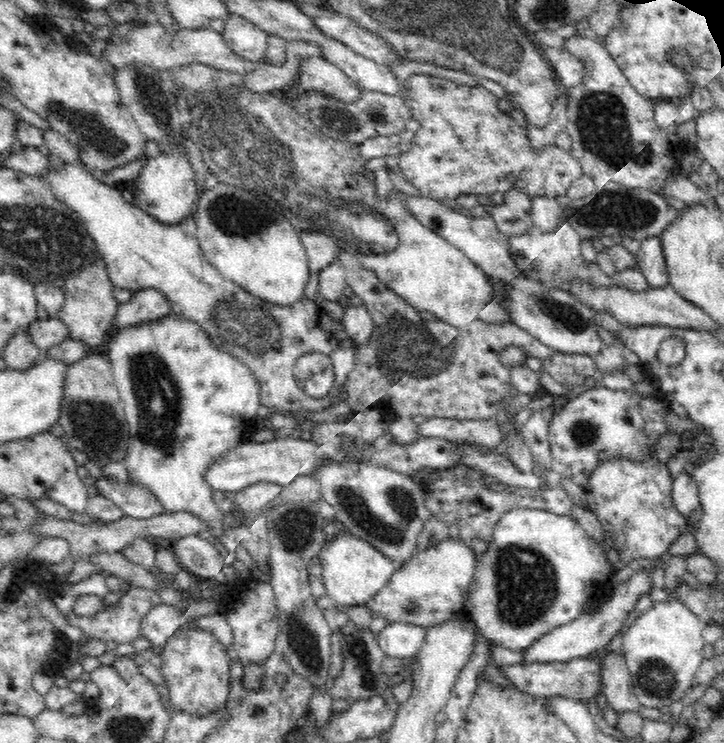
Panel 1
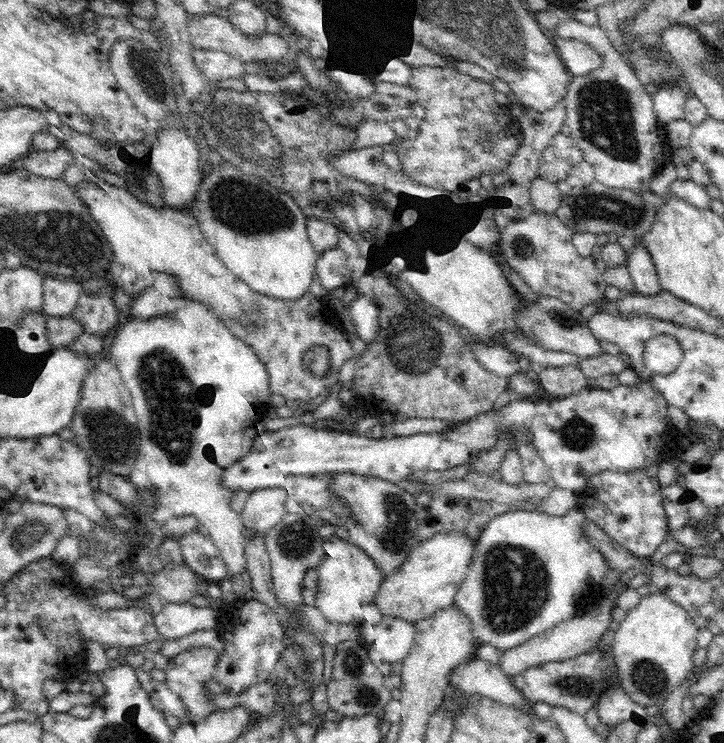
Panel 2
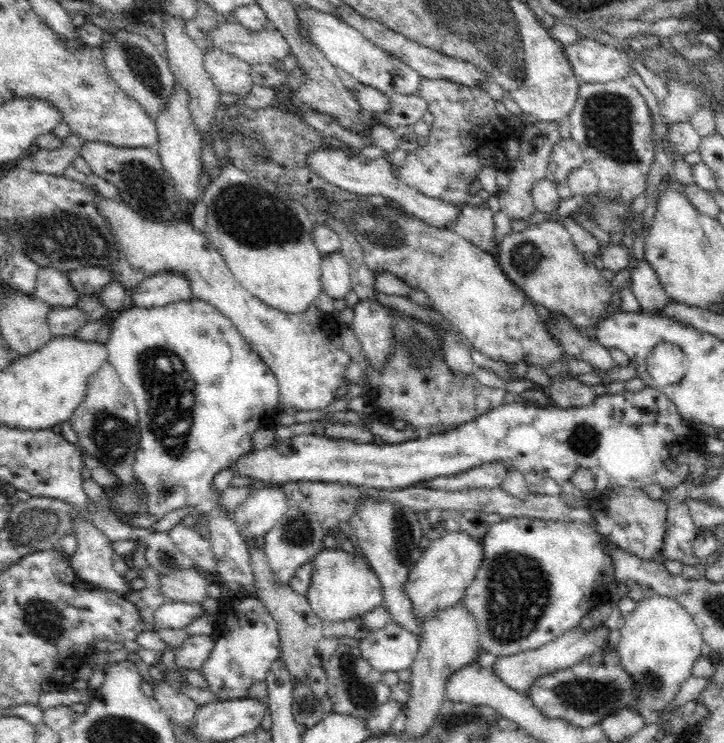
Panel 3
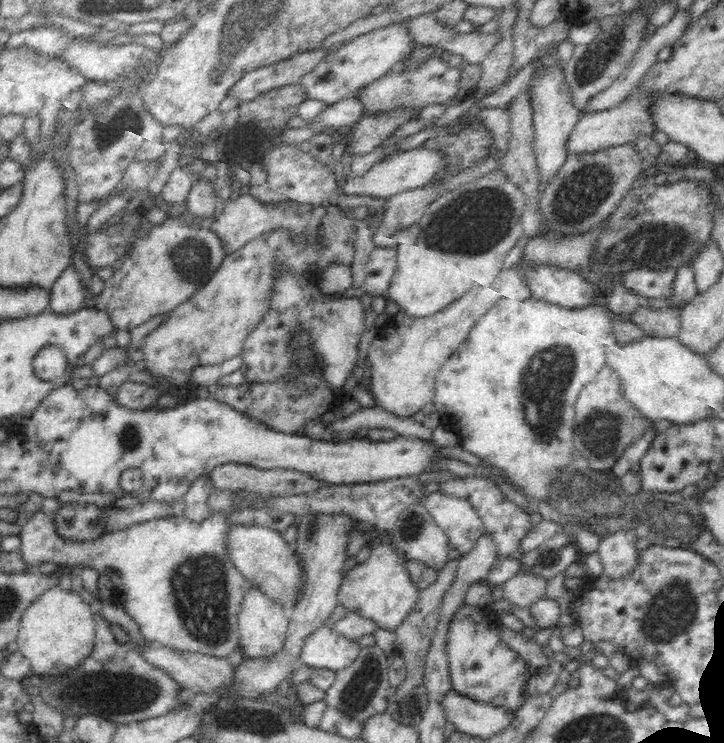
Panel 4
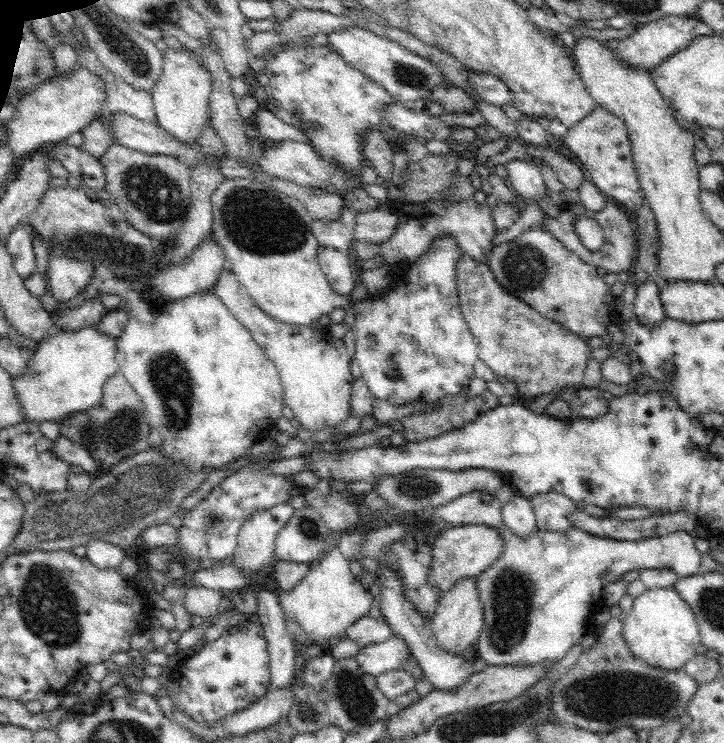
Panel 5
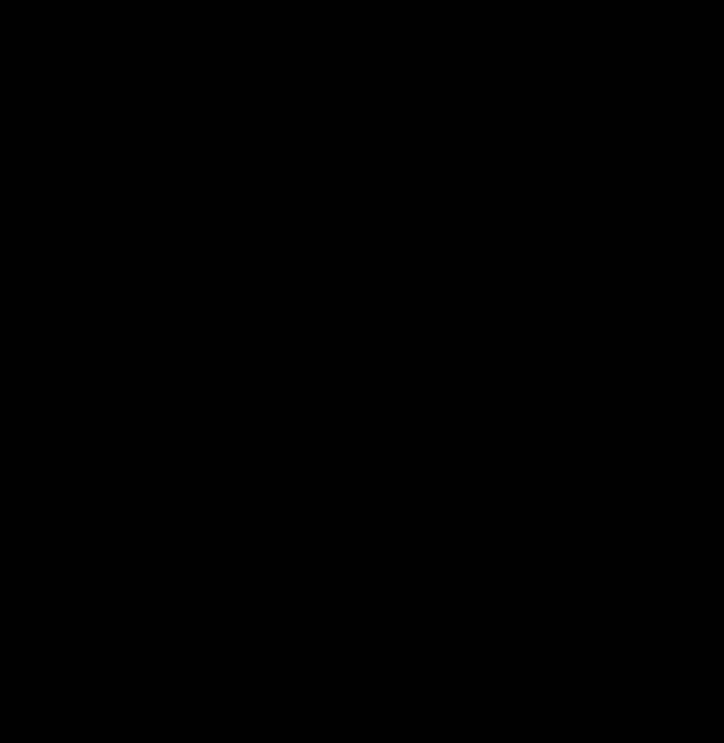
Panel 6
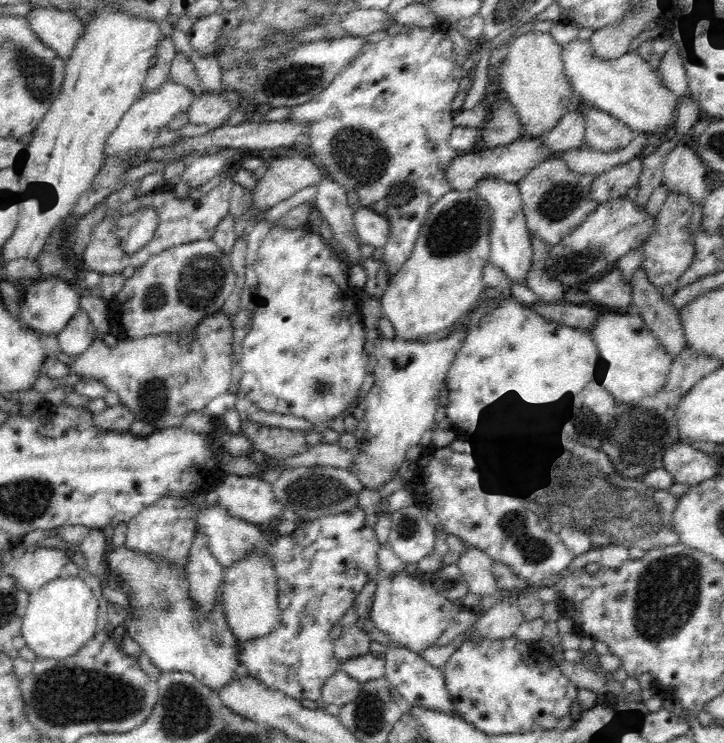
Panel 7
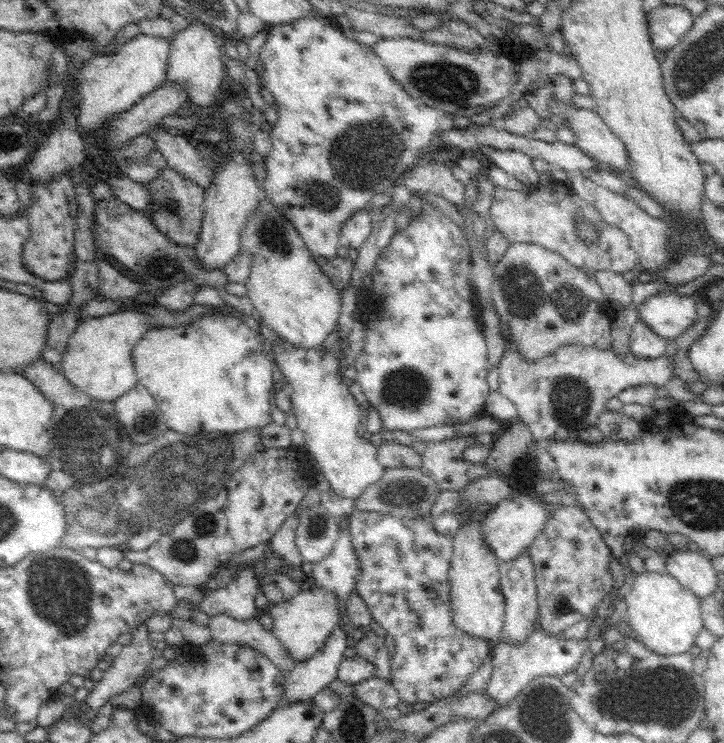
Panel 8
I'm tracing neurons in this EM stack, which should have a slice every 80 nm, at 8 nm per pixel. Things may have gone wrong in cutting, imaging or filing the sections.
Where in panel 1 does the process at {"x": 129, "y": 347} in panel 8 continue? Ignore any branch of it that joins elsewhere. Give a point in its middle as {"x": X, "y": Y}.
{"x": 4, "y": 406}

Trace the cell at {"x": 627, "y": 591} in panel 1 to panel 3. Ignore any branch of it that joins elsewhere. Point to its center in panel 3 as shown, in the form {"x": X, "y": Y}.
{"x": 520, "y": 671}

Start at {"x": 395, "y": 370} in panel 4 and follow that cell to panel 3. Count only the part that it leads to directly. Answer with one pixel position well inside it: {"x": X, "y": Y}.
{"x": 305, "y": 350}

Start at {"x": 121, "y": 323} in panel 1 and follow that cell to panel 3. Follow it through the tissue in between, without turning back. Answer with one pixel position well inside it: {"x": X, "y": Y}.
{"x": 160, "y": 289}

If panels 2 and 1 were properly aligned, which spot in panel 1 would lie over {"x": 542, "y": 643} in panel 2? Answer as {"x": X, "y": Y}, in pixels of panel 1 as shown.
{"x": 552, "y": 643}

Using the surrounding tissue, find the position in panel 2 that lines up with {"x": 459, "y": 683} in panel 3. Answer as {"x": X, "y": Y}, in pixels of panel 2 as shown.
{"x": 455, "y": 677}

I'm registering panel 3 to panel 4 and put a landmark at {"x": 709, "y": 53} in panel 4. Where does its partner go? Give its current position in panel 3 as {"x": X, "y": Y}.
{"x": 21, "y": 50}

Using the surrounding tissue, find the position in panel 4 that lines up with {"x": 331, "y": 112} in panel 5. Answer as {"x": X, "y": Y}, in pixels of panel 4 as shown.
{"x": 399, "y": 115}

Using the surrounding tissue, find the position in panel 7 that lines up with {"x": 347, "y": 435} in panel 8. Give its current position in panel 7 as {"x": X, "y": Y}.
{"x": 376, "y": 435}

